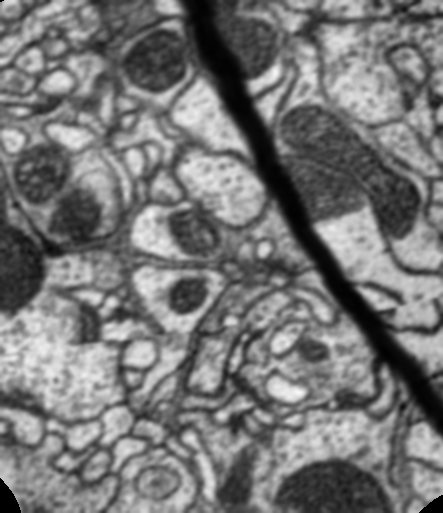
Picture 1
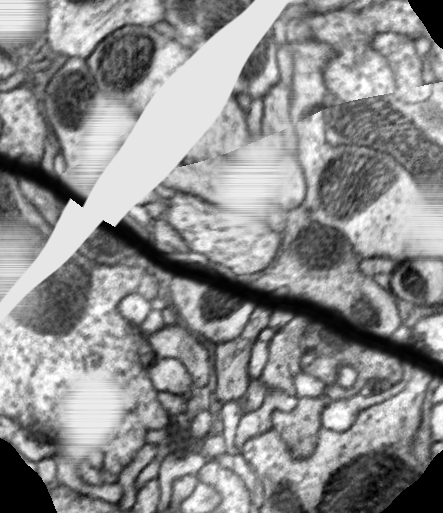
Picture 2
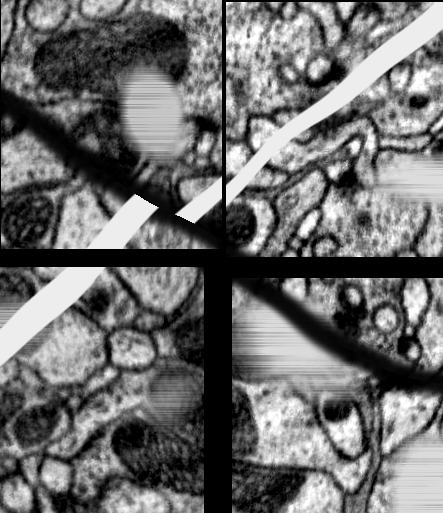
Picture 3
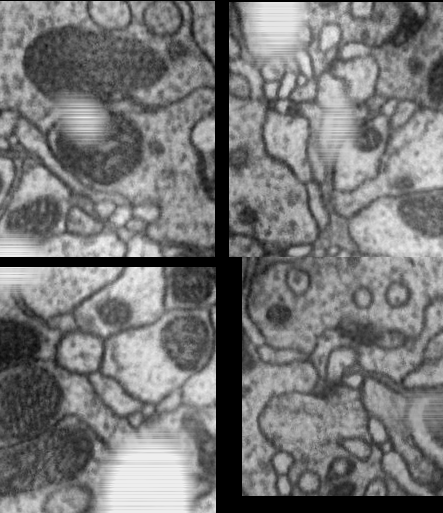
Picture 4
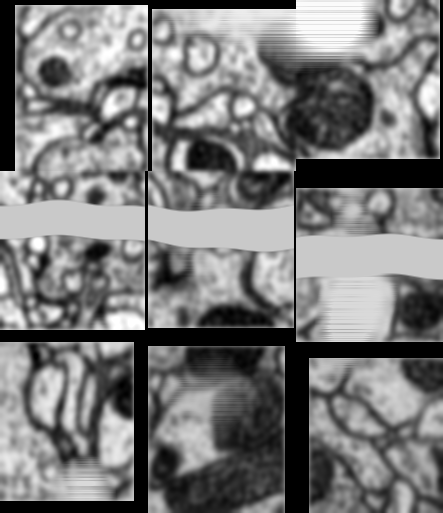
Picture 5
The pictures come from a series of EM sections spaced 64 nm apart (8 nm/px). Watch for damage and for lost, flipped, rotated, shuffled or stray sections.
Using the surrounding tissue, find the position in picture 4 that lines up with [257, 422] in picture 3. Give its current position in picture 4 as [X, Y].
[440, 148]

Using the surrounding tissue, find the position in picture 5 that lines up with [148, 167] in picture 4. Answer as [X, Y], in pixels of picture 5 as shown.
[372, 129]

